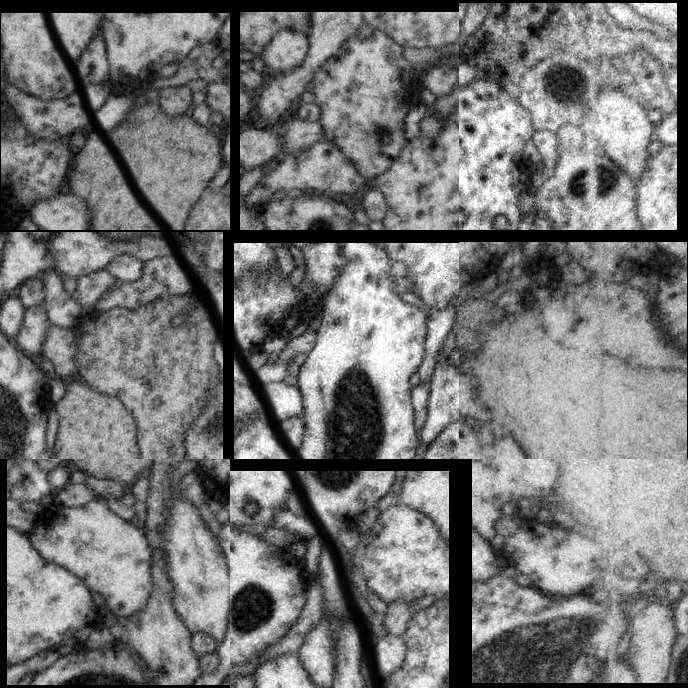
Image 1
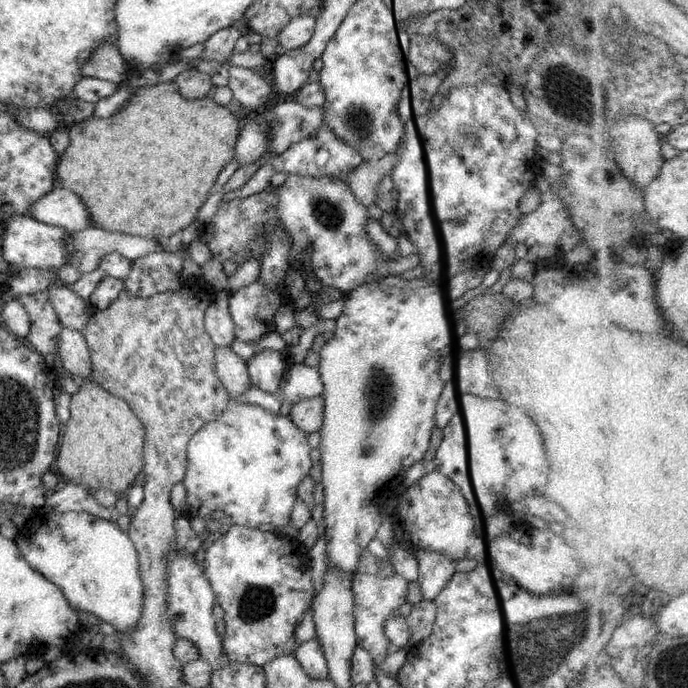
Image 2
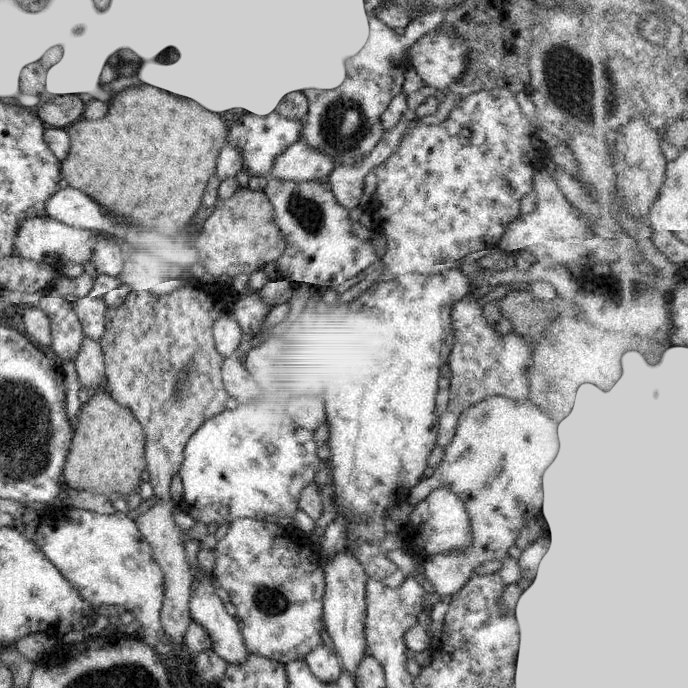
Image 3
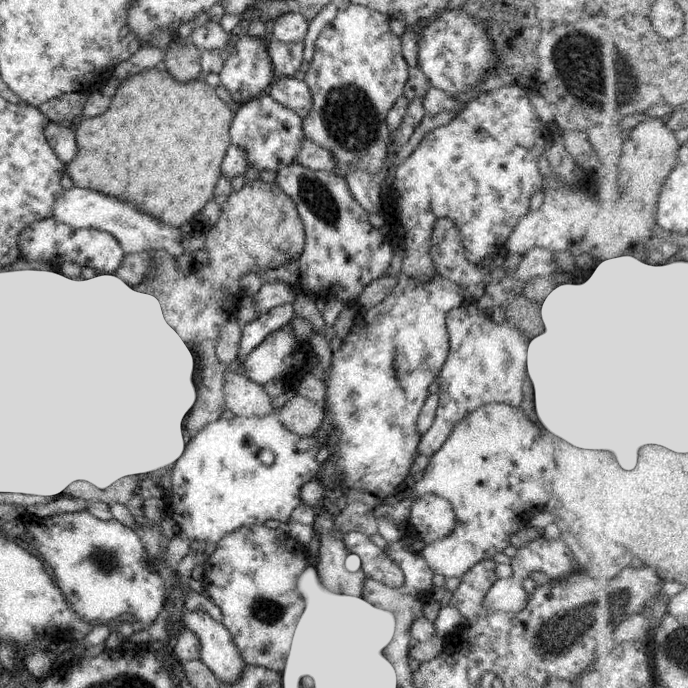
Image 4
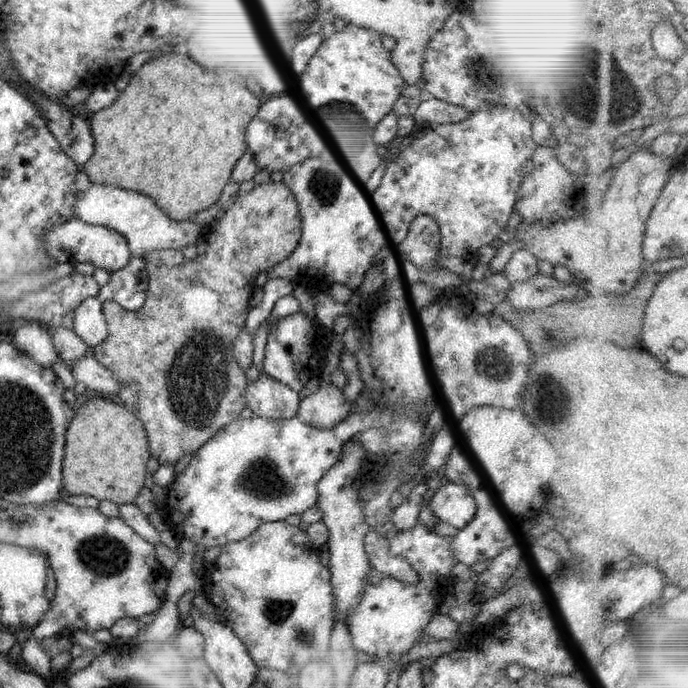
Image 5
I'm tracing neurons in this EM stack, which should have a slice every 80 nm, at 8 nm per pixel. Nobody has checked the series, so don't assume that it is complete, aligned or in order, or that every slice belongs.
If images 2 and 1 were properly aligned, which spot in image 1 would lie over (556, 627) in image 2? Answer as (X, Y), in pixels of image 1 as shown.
(576, 622)

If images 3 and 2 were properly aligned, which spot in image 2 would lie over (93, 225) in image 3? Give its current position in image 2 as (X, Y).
(93, 226)

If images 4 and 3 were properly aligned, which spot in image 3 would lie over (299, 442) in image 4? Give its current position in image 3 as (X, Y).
(307, 433)

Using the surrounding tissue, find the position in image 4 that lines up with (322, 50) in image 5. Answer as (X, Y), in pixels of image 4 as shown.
(334, 30)

